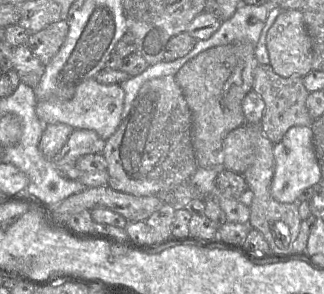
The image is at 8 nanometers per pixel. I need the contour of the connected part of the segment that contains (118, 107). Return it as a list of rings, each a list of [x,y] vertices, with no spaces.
[[[89,78],[81,82],[69,100],[49,98],[37,101],[36,115],[44,125],[64,123],[76,129],[95,131],[103,140],[112,136],[121,124],[125,92],[118,84],[104,85]]]

